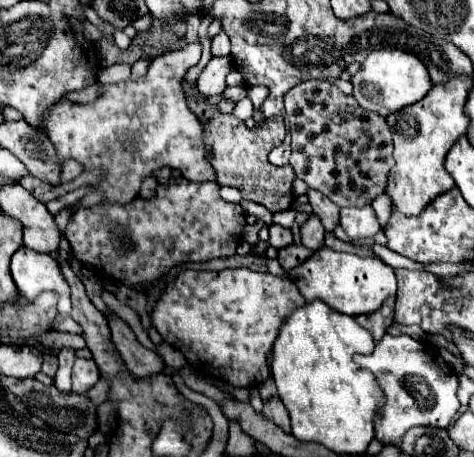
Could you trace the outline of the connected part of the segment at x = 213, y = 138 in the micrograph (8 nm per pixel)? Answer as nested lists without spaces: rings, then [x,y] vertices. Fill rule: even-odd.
[[[187,96],[187,104],[201,120],[205,120],[207,134],[205,134],[205,146],[207,146],[207,160],[211,162],[217,182],[221,186],[235,186],[241,188],[241,194],[245,200],[255,200],[263,204],[271,212],[283,212],[293,206],[293,180],[295,172],[291,166],[273,166],[267,160],[267,154],[279,146],[285,138],[285,124],[281,116],[269,118],[263,126],[247,128],[243,120],[235,118],[233,114],[223,114],[215,104],[209,104],[205,96]]]

